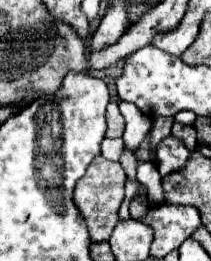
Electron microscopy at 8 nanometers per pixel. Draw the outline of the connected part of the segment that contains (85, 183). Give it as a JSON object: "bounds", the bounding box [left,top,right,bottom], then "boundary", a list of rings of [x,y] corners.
{"bounds":[74,156,126,242],"boundary":[[[96,156],[92,160],[92,164],[88,166],[86,174],[78,180],[76,188],[74,188],[74,204],[80,210],[86,226],[88,226],[88,234],[92,242],[102,242],[108,240],[116,222],[118,222],[118,208],[124,200],[124,184],[126,184],[126,174],[124,168],[118,162],[110,162],[104,156]]]}

